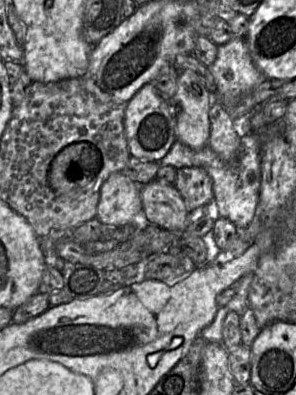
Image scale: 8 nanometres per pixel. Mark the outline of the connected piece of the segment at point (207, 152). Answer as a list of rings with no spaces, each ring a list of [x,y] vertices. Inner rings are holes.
[[[255,133],[241,136],[240,154],[236,155],[233,162],[221,160],[209,145],[194,150],[176,140],[169,152],[159,161],[160,166],[173,166],[176,169],[182,167],[203,168],[213,181],[213,196],[218,207],[219,217],[229,219],[238,229],[245,229],[252,222],[259,203],[262,141],[267,134],[261,139]]]

